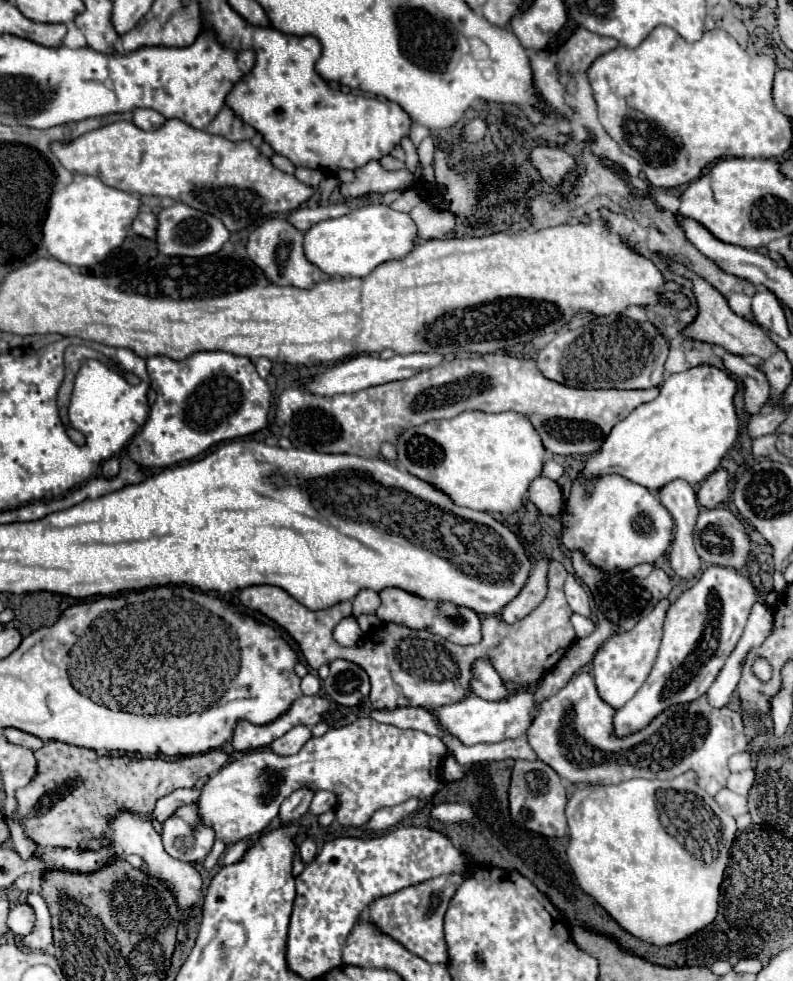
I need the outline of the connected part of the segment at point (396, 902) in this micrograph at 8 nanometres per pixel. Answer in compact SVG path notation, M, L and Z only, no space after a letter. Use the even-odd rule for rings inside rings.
M450 873L450 877L434 877L422 881L422 885L410 885L410 889L400 889L390 897L378 897L368 907L368 919L374 921L386 935L400 941L408 951L426 959L428 963L446 963L448 951L442 931L442 919L456 887L464 881L464 873Z

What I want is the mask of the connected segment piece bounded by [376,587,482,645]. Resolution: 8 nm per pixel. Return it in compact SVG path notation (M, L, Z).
M384 589L380 593L382 605L376 611L376 617L384 623L398 623L398 625L406 625L410 629L428 629L430 633L434 631L436 635L456 643L456 645L474 645L480 643L480 619L472 609L466 607L456 607L452 603L434 603L434 601L426 601L420 599L416 595L410 595L402 589Z

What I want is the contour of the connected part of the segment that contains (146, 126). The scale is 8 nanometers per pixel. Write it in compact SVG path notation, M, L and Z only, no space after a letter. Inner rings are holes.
M136 109L134 111L134 123L144 129L144 131L152 131L152 129L158 129L164 125L164 117L154 111L154 109Z

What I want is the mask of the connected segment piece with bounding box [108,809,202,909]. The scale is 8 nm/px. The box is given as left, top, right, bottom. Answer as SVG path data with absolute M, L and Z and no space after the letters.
M126 809L114 813L114 817L110 819L110 825L108 825L108 837L110 837L110 841L112 841L116 847L120 847L122 851L130 851L130 853L140 855L140 857L144 859L144 863L148 865L148 871L150 871L154 877L166 881L166 883L174 889L174 893L176 893L176 903L178 903L180 909L188 909L188 907L192 907L192 905L198 901L200 889L202 889L202 877L200 877L200 873L198 873L190 863L176 861L176 859L172 859L172 857L162 849L160 833L154 831L152 823L150 823L146 817L142 817L142 815L138 815L138 813L130 813L130 811L126 811Z

